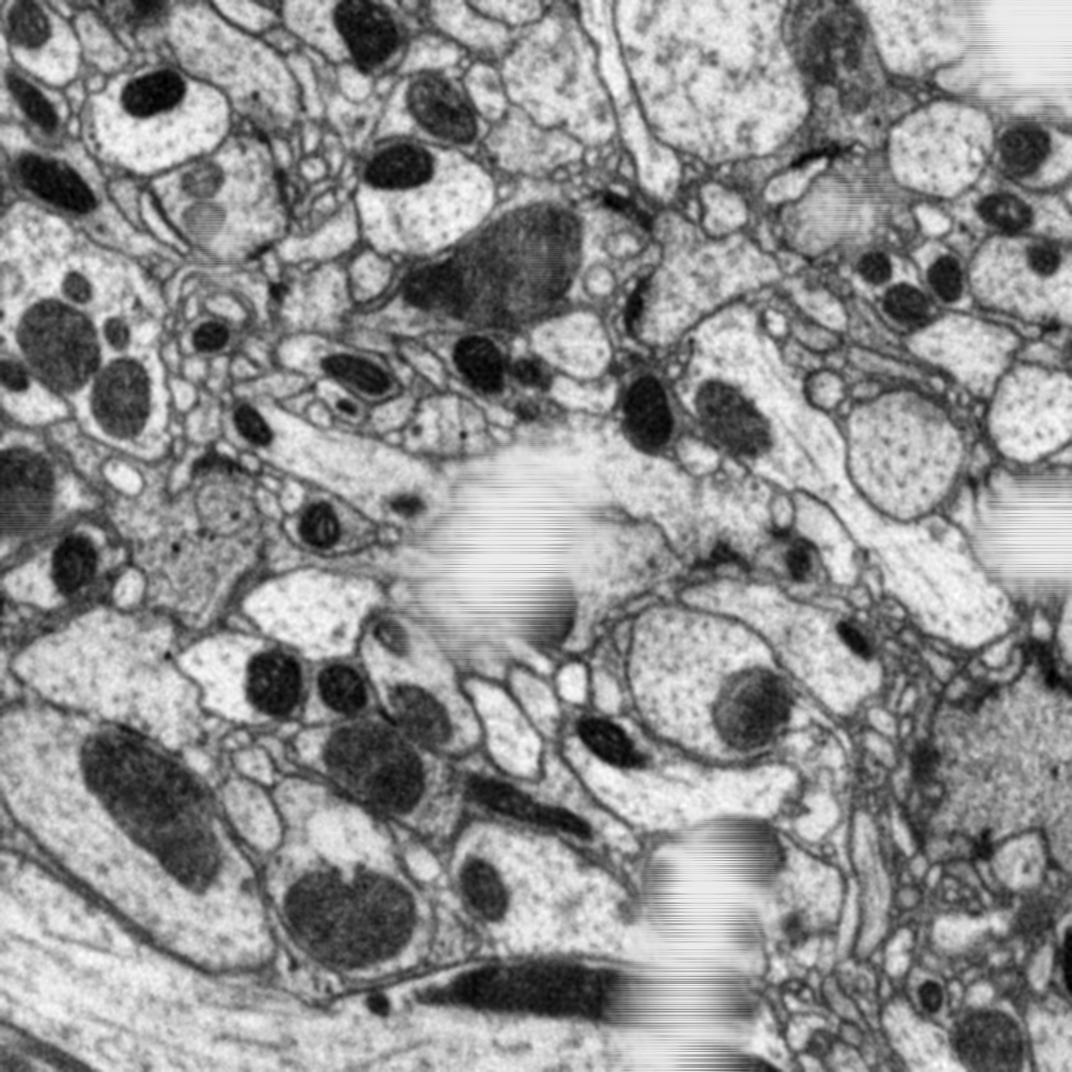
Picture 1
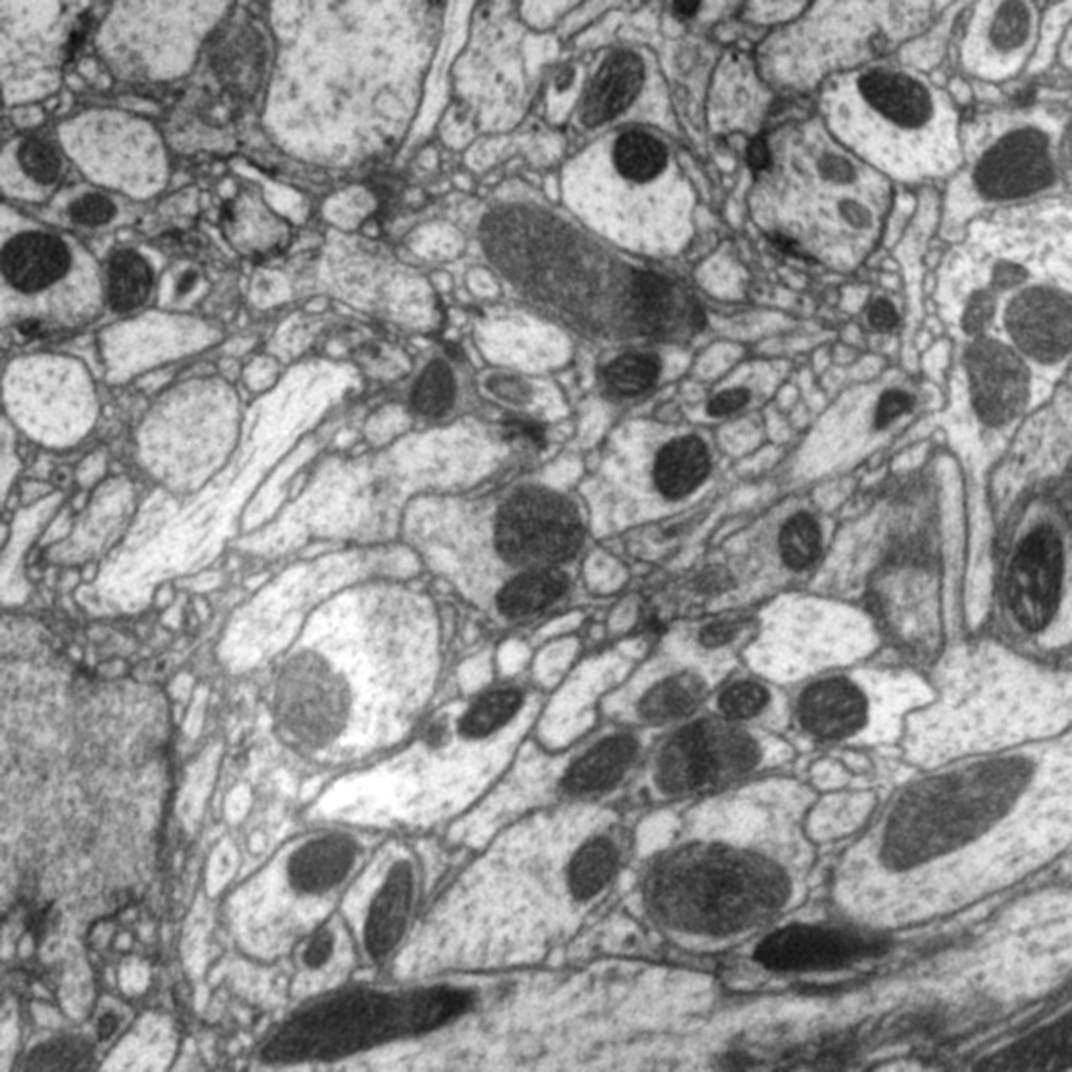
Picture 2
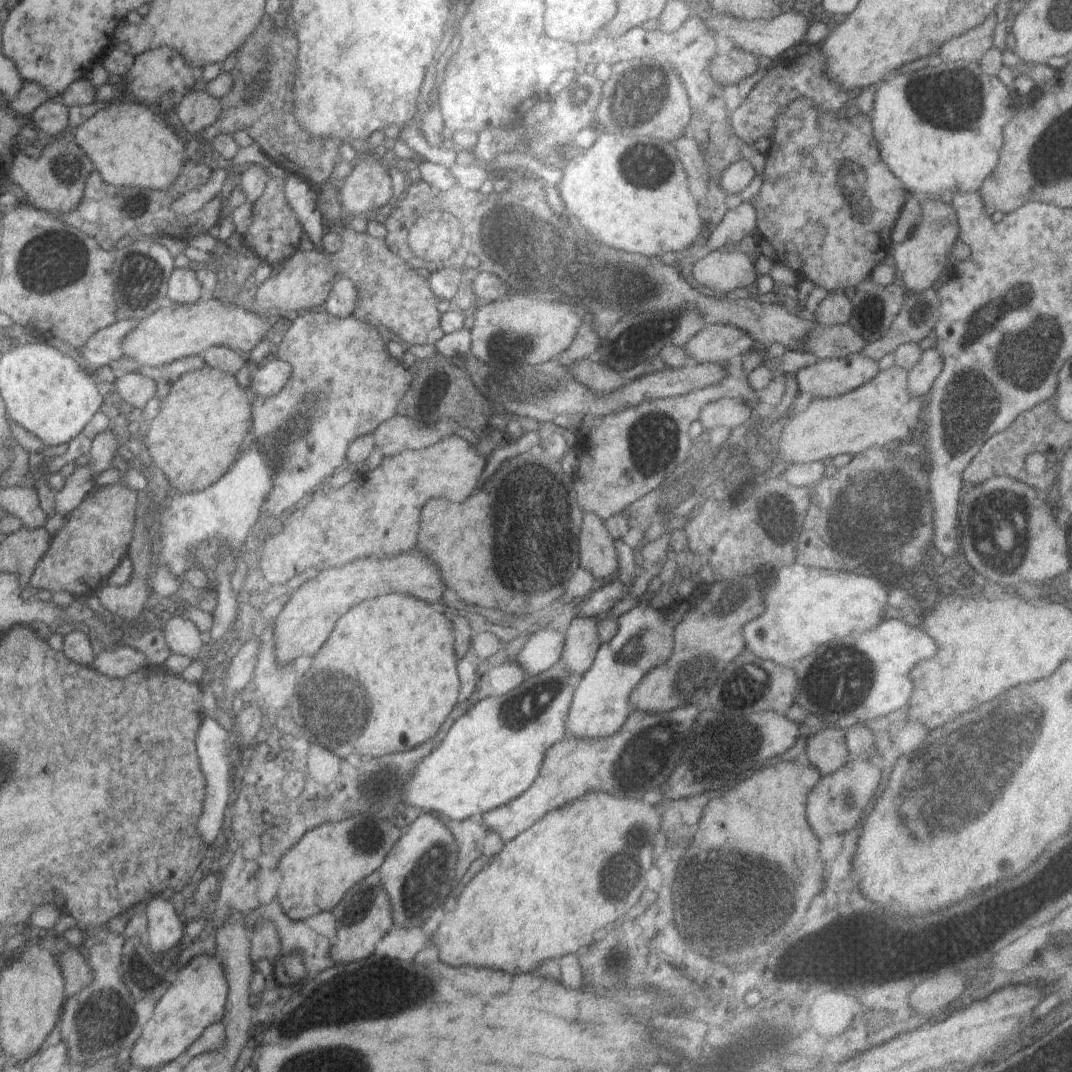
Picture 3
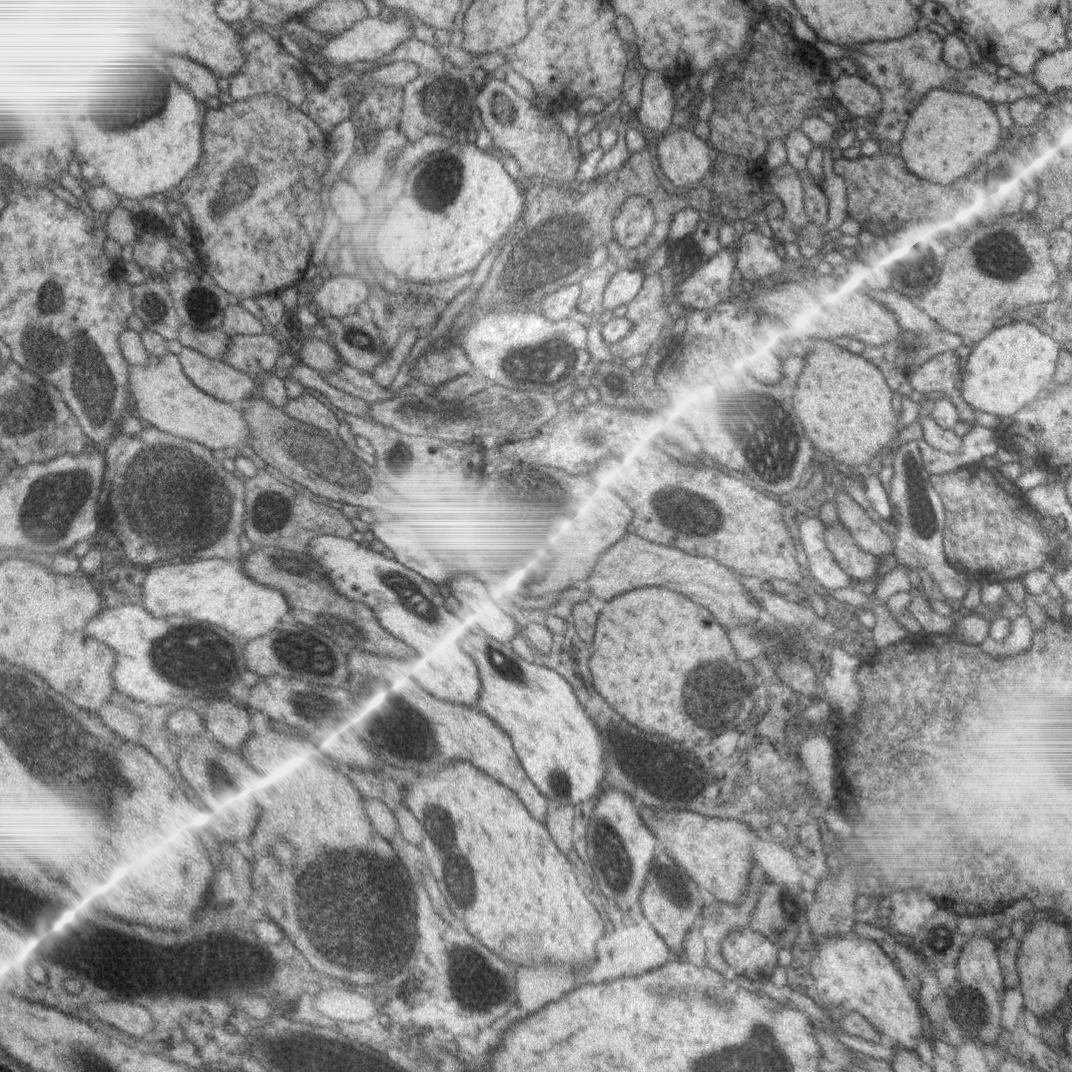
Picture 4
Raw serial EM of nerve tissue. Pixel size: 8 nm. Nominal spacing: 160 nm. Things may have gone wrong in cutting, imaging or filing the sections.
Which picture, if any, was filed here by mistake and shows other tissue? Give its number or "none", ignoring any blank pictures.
none

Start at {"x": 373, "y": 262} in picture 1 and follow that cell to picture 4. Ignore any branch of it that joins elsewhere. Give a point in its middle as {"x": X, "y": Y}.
{"x": 339, "y": 296}

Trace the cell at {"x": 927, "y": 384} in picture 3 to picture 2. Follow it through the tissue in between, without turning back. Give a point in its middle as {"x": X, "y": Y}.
{"x": 935, "y": 362}

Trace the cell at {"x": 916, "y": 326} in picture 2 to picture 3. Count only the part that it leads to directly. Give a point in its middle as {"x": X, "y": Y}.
{"x": 921, "y": 258}

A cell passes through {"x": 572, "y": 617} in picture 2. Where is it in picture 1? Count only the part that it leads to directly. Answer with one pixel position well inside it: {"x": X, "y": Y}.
{"x": 525, "y": 654}

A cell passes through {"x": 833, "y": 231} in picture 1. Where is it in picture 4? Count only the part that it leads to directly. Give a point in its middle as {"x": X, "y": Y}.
{"x": 784, "y": 181}

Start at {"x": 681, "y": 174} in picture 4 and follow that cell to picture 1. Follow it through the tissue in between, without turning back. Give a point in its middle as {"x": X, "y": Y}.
{"x": 721, "y": 210}

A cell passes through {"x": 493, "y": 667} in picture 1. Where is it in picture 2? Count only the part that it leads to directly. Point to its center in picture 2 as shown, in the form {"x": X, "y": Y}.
{"x": 625, "y": 616}

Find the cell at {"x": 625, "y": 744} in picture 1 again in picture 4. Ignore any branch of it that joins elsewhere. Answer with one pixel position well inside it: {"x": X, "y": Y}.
{"x": 559, "y": 750}

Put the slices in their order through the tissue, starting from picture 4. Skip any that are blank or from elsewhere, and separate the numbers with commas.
4, 3, 2, 1

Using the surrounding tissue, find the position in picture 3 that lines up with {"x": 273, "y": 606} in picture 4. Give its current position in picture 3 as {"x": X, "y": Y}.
{"x": 781, "y": 628}

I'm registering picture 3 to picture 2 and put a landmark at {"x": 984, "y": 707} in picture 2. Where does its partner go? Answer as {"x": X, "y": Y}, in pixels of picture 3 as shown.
{"x": 963, "y": 658}

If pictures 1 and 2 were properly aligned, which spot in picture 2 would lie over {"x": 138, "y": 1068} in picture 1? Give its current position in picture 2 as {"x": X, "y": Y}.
{"x": 933, "y": 1047}

